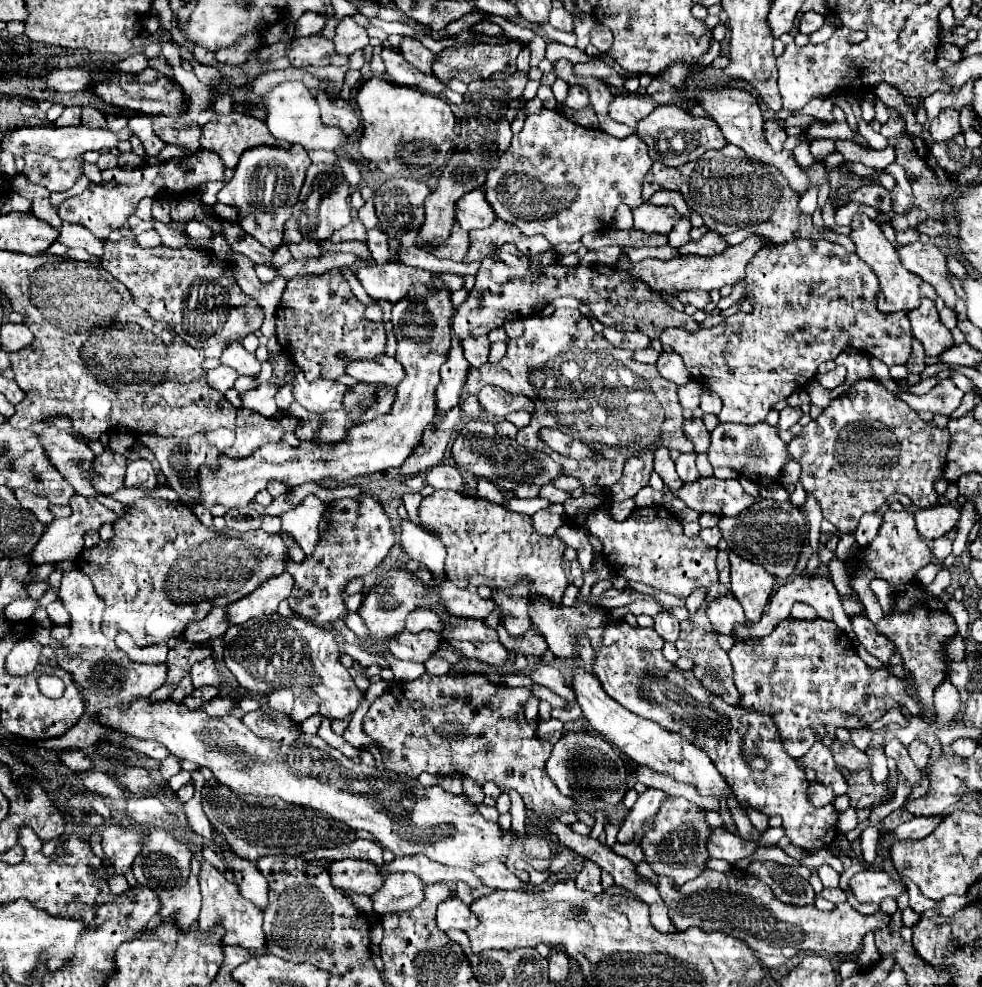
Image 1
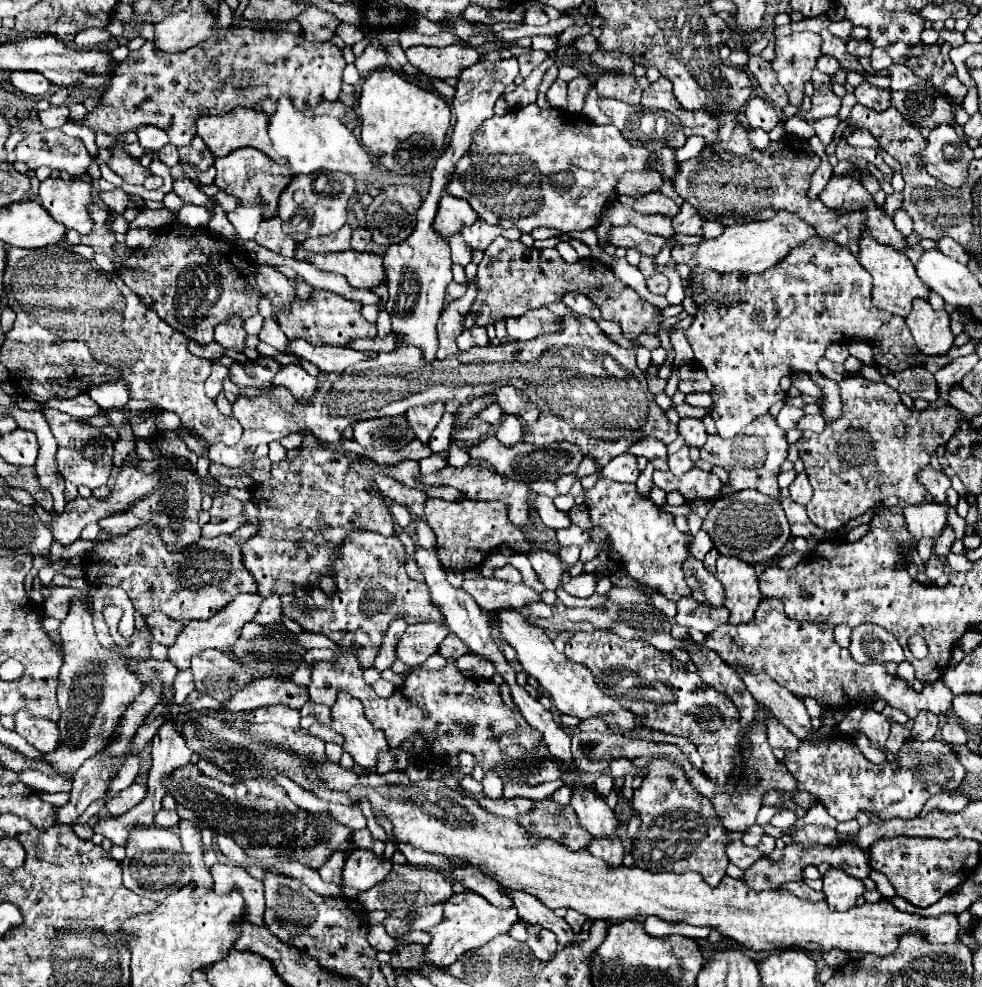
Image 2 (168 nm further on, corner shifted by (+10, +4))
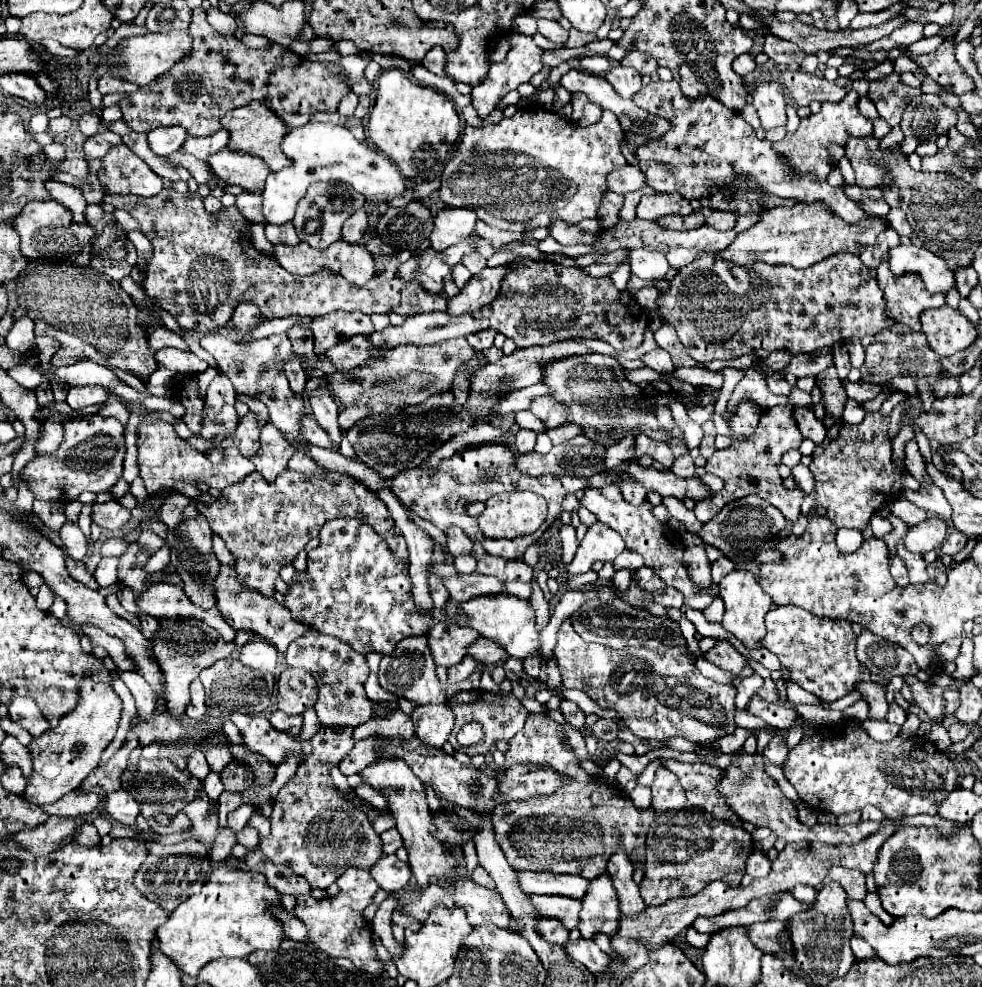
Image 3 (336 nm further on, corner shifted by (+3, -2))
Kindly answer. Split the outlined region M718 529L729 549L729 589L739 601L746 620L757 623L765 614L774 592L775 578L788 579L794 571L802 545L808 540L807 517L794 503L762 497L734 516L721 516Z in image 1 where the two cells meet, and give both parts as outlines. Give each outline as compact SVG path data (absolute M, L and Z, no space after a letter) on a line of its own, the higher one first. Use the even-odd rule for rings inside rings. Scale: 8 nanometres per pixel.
M762 497L748 509L734 516L721 516L718 529L726 540L729 552L762 565L774 578L788 579L794 571L802 545L808 540L807 517L794 503Z
M729 552L729 562L731 564L729 589L742 606L746 620L757 623L765 614L774 592L776 579L762 565L742 559L735 553Z

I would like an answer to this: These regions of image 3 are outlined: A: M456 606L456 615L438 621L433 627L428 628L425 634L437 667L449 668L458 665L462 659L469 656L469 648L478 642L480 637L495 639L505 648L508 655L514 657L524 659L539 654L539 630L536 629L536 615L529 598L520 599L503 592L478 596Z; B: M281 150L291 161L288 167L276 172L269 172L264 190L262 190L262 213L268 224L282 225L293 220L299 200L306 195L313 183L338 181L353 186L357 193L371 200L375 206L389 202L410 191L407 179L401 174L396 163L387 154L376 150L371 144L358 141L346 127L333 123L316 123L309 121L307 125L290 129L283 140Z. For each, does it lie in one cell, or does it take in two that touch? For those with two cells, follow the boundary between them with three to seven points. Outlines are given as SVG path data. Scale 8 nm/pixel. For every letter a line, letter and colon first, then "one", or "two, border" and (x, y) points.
A: two, border (445, 620), (468, 626), (480, 636)
B: one

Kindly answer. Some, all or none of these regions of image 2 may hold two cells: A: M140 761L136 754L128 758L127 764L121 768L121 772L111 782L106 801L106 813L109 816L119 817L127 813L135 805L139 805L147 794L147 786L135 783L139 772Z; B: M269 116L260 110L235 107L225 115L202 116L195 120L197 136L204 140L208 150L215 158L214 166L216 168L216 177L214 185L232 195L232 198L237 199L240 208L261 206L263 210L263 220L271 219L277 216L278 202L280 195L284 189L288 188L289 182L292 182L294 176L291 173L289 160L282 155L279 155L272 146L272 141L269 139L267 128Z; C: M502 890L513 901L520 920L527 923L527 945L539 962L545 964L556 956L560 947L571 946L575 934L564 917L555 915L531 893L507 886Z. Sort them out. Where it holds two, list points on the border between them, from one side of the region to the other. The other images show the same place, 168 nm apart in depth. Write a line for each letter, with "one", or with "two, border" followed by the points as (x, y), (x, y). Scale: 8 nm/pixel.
A: two, border (134, 782), (119, 790), (106, 802)
B: two, border (215, 158), (226, 156), (241, 147), (252, 147), (264, 152), (275, 162), (288, 164)
C: two, border (527, 924), (539, 924), (543, 928), (549, 929), (555, 935), (560, 946)

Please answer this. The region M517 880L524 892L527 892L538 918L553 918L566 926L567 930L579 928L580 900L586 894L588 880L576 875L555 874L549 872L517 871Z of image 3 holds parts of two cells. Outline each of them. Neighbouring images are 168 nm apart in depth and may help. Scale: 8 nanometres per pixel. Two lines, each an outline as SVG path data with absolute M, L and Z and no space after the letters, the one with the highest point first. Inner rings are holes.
M517 871L516 874L520 887L527 894L564 895L581 900L588 887L588 880L576 875L528 871Z
M528 894L538 918L553 918L566 926L567 930L579 928L580 900L564 895Z

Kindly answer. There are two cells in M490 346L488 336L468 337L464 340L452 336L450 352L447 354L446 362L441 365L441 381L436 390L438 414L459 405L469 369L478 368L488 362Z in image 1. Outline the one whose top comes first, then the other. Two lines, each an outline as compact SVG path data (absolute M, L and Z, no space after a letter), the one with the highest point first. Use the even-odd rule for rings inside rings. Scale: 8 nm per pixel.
M452 336L450 352L446 362L440 368L441 381L436 390L436 406L438 414L450 411L459 405L460 394L471 369L470 363L464 358L461 339Z
M488 336L468 337L461 340L463 355L471 367L478 368L487 363L490 356L491 343Z

